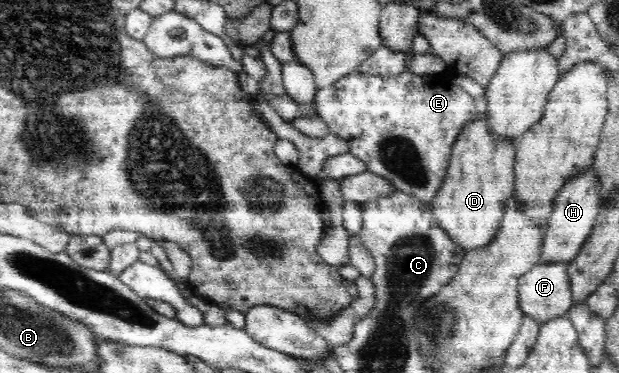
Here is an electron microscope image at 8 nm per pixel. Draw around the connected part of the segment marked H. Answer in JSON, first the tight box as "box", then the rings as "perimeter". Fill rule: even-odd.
{"box":[540,165,600,264],"perimeter":[[[594,165],[571,176],[553,200],[552,214],[547,218],[540,264],[568,264],[578,254],[595,227],[600,208],[600,183]]]}

